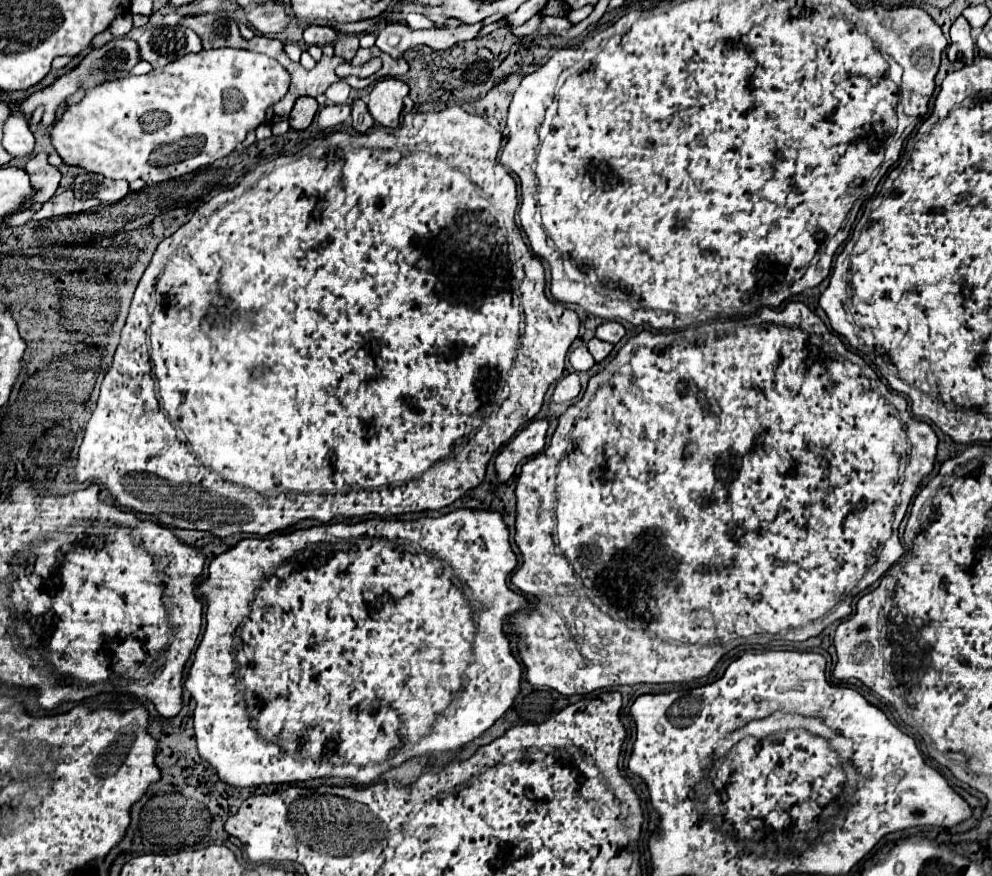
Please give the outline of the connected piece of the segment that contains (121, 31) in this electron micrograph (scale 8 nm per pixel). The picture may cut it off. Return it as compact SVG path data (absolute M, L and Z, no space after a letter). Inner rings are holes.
M125 12L125 14L121 14L121 16L117 16L113 22L111 22L109 26L109 32L115 38L122 38L133 28L133 22L131 22L131 14L129 12Z

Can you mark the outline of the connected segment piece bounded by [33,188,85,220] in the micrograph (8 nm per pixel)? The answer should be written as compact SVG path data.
M63 190L61 194L55 194L51 200L47 200L43 204L43 208L33 216L35 220L43 220L43 218L51 218L51 216L63 216L63 214L73 214L73 212L81 212L85 210L85 202L77 200L73 190Z

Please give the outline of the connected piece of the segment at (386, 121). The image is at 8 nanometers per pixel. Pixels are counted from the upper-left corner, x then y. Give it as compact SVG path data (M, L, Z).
M397 78L381 80L369 94L369 112L383 128L397 128L403 110L403 98L409 94L409 86Z

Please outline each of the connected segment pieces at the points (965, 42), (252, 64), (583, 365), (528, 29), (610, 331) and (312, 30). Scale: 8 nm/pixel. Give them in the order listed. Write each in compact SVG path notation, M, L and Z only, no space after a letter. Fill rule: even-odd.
M959 16L951 26L951 44L947 48L951 62L963 62L965 66L975 60L975 40L971 38L971 26L963 16Z
M237 48L201 50L163 68L155 68L145 76L127 76L109 80L107 84L101 84L101 88L91 88L79 104L69 106L61 120L55 122L51 140L67 164L81 166L87 172L103 174L107 178L123 178L129 182L141 178L147 184L159 184L229 156L251 130L263 124L267 108L289 92L289 84L289 72L265 54Z
M587 346L575 348L575 350L569 354L569 362L571 362L573 370L577 370L577 372L587 372L587 370L595 364L595 360L593 360L591 352L587 350Z
M533 16L533 18L527 20L523 26L513 28L513 34L515 34L515 36L529 36L529 34L537 34L539 26L541 26L541 16Z
M603 322L597 328L597 338L609 344L617 344L625 336L625 328L619 322Z
M307 26L303 32L303 40L307 46L317 44L317 46L325 46L325 44L333 44L339 38L339 32L333 30L331 26Z

